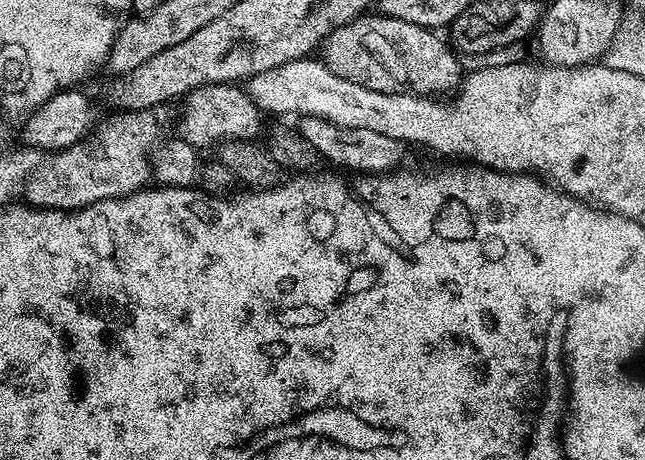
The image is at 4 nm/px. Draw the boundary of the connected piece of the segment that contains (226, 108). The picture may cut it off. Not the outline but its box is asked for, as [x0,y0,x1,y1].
[175,84,262,150]

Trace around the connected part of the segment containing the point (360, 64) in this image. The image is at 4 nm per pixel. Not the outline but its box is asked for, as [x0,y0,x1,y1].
[322,14,462,98]

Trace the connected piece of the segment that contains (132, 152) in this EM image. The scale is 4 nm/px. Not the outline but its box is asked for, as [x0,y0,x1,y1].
[26,109,162,210]

